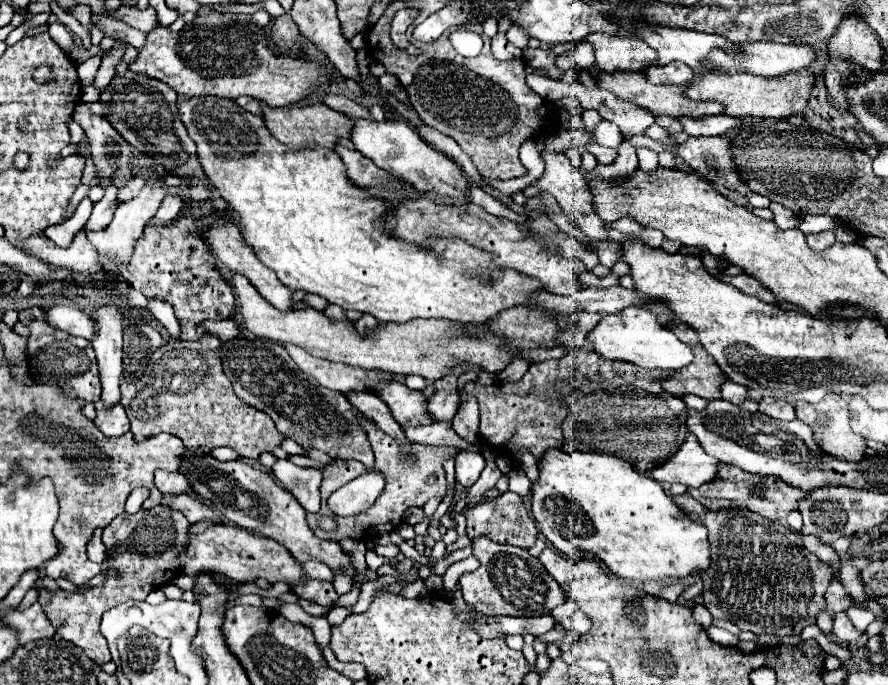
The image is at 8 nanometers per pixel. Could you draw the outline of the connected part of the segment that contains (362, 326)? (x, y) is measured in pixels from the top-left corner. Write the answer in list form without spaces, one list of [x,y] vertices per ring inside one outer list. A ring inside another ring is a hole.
[[[363,314],[363,316],[355,322],[355,328],[357,328],[357,332],[365,334],[365,332],[371,332],[371,328],[375,328],[377,324],[379,324],[377,318],[373,318],[373,316],[369,316],[369,314]]]

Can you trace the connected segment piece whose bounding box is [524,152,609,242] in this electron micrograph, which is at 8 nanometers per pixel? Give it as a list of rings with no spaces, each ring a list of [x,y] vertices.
[[[543,152],[543,158],[545,158],[547,168],[545,168],[545,172],[543,172],[543,176],[541,176],[539,182],[536,181],[524,189],[525,197],[530,198],[541,191],[549,192],[549,194],[563,206],[563,210],[569,214],[569,218],[575,220],[575,222],[581,226],[581,230],[583,230],[587,236],[591,236],[591,238],[597,240],[597,242],[609,240],[605,222],[601,222],[601,218],[597,216],[597,212],[595,212],[595,208],[593,208],[593,194],[591,194],[591,190],[587,188],[583,174],[577,172],[577,170],[569,164],[569,160],[565,158],[565,154]]]

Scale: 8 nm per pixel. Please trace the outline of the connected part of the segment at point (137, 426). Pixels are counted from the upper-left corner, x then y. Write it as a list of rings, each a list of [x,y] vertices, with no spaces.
[[[205,336],[195,342],[175,340],[161,346],[149,360],[149,368],[145,370],[145,376],[141,380],[121,380],[121,394],[121,404],[127,410],[127,416],[131,420],[131,432],[137,442],[147,440],[153,434],[167,432],[181,438],[185,448],[193,452],[211,452],[213,448],[227,446],[233,448],[241,458],[257,460],[259,454],[271,452],[285,440],[285,436],[277,432],[273,420],[269,420],[265,412],[251,408],[235,396],[233,386],[221,368],[219,340],[213,336]]]

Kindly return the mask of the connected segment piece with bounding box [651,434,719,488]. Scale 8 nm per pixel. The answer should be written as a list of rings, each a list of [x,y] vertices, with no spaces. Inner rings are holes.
[[[689,434],[681,450],[665,464],[653,468],[651,476],[657,482],[667,482],[667,484],[679,482],[685,486],[699,488],[701,484],[715,480],[717,470],[719,470],[719,462],[713,460],[713,456],[709,456],[701,448],[699,440],[693,434]]]

